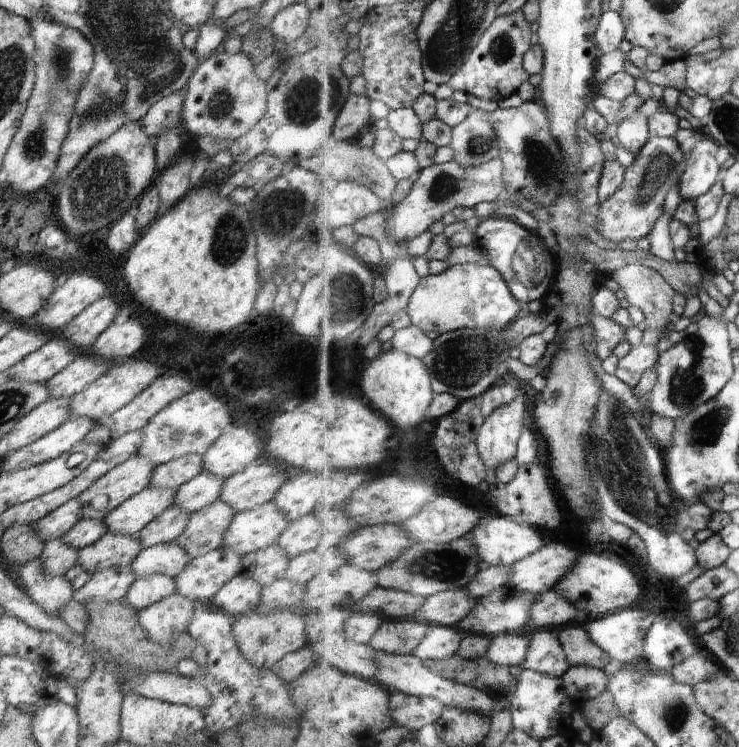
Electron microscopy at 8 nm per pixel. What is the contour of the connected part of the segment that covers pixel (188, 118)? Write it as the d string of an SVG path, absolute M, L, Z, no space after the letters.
M223 48L218 49L200 62L185 90L181 122L185 134L193 139L239 139L260 122L267 109L266 83L254 73L253 62L242 52L231 55Z

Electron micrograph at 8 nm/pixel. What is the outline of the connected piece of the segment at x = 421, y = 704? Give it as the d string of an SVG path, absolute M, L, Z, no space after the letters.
M398 692L392 696L392 714L400 726L420 730L428 724L436 724L444 714L444 704L434 698L410 696Z

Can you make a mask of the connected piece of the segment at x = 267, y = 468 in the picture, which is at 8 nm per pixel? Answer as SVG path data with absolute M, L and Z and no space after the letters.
M252 464L224 479L219 500L228 503L236 513L252 510L258 505L274 500L277 490L286 479L286 472L278 470L276 464Z

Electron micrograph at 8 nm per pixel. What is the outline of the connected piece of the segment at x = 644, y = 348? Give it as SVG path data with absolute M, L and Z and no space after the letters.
M644 343L633 347L631 351L619 362L616 375L626 384L635 389L648 370L658 366L660 351L657 346L648 346Z

